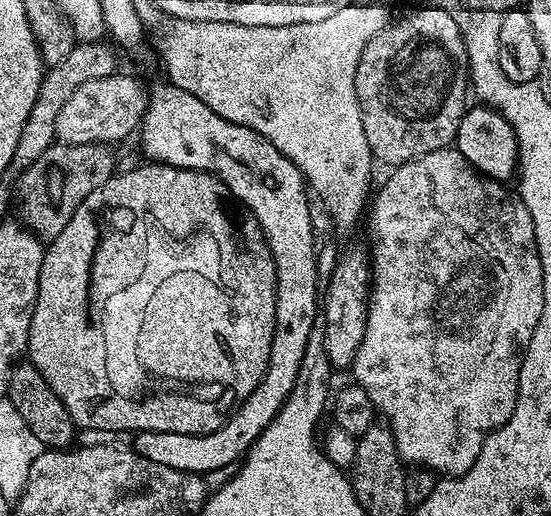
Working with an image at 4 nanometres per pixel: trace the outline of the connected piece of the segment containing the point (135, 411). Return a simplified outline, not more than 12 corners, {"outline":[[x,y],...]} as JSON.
{"outline":[[209,172],[91,190],[27,360],[93,432],[219,430],[275,262]]}

